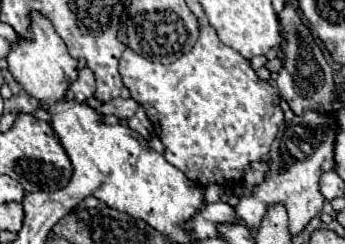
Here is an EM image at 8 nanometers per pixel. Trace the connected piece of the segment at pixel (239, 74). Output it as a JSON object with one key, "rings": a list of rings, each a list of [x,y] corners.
{"rings":[[[208,22],[200,26],[200,36],[194,48],[178,62],[172,62],[168,66],[144,60],[126,48],[120,58],[120,76],[124,80],[124,86],[130,90],[130,96],[144,106],[146,116],[156,130],[156,136],[166,148],[164,158],[200,186],[212,182],[222,186],[240,184],[242,172],[250,162],[268,158],[270,144],[278,134],[278,126],[284,122],[278,88],[262,82],[246,58],[218,40],[216,30]]]}

